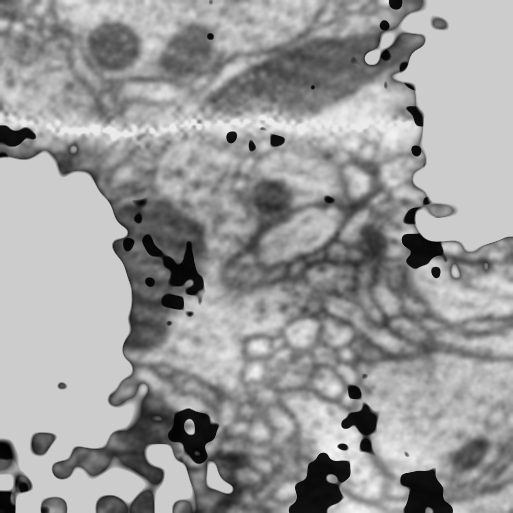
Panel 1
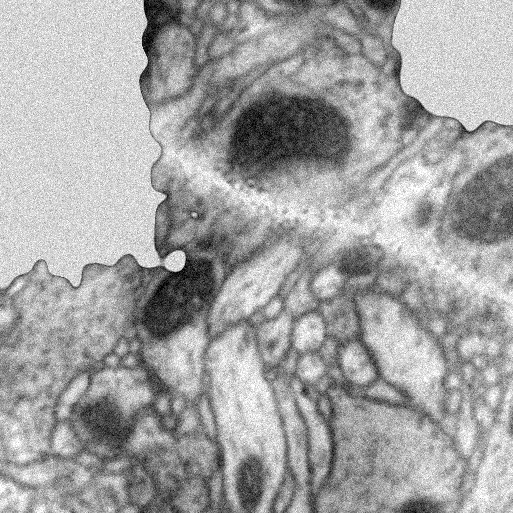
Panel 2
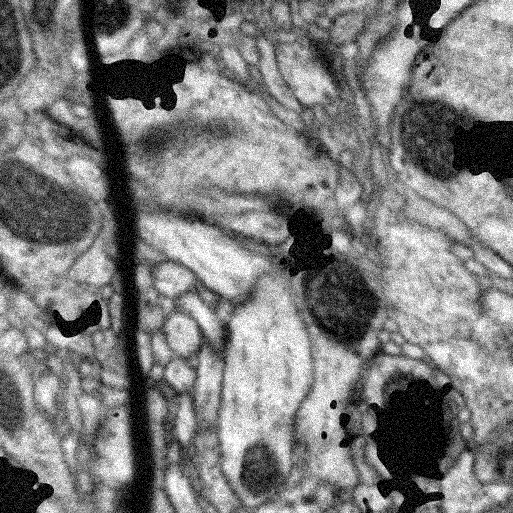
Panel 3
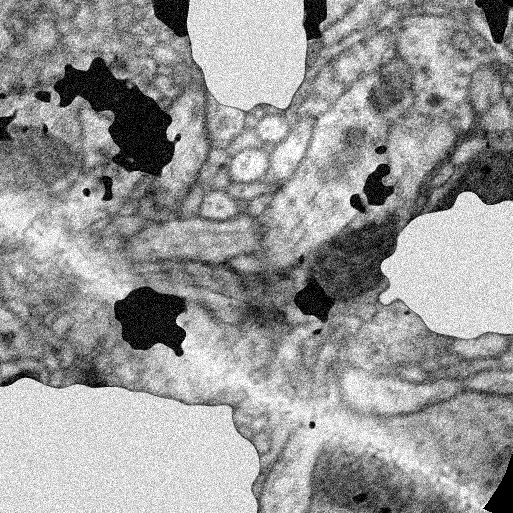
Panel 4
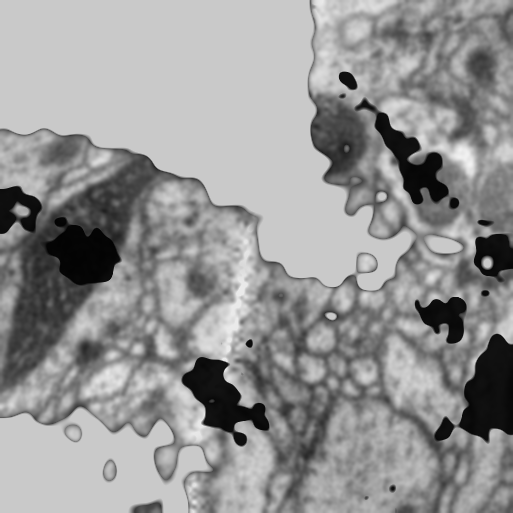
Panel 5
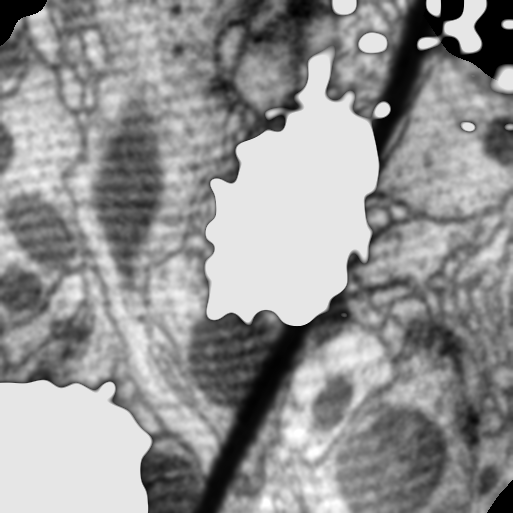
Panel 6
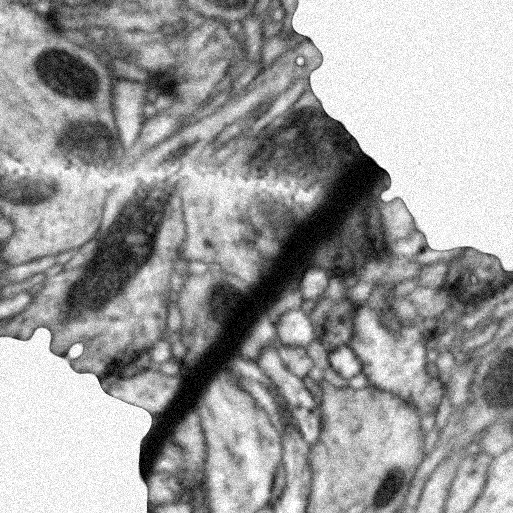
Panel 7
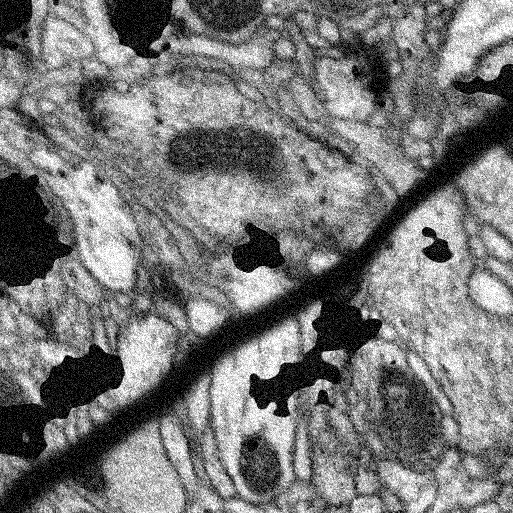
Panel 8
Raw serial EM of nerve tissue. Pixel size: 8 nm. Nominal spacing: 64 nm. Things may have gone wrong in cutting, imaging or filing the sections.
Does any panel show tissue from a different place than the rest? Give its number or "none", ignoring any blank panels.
none

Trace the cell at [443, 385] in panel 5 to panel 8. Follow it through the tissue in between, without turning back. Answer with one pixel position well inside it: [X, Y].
[144, 353]

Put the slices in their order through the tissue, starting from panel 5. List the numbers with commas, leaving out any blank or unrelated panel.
5, 1, 7, 6, 2, 8, 3, 4

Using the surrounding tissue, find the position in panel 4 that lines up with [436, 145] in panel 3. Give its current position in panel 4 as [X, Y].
[364, 465]

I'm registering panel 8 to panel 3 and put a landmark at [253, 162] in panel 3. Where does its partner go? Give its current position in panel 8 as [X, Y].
[273, 175]

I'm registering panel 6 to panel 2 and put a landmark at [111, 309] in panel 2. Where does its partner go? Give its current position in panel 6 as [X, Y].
[197, 150]

